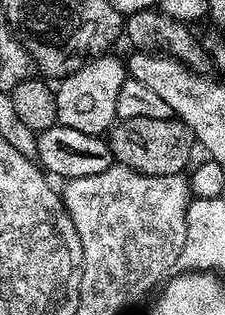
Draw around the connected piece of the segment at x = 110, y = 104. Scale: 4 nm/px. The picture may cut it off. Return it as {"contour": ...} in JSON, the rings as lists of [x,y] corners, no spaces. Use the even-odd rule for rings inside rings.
{"contour":[[[115,54],[96,56],[86,61],[80,70],[68,74],[57,81],[56,118],[59,124],[68,126],[68,130],[81,130],[84,134],[102,136],[109,133],[118,120],[116,114],[116,97],[120,94],[120,86],[128,79],[128,68]]]}

